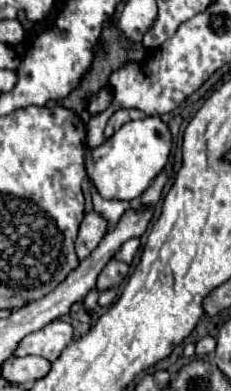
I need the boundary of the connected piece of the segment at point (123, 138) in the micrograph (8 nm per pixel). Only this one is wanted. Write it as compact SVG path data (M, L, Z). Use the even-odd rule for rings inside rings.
M146 116L142 120L130 120L120 130L116 130L104 144L92 148L92 152L90 152L92 162L90 162L90 154L86 152L86 176L94 184L98 194L106 200L136 200L150 186L154 176L166 166L170 148L172 148L172 136L170 136L168 126L160 118Z

